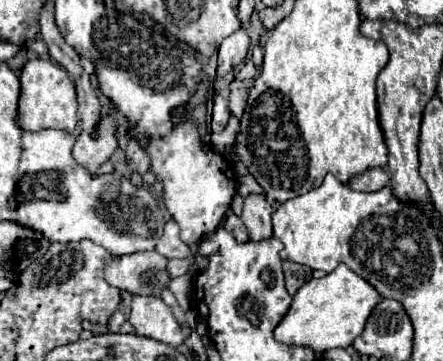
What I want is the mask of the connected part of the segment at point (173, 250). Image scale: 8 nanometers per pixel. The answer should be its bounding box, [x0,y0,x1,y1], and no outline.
[156,221,190,259]

